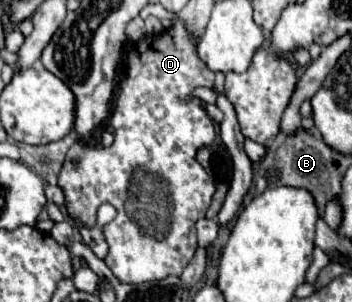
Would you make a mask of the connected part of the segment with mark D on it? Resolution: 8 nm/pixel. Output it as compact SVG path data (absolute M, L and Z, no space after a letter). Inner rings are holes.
M173 18L171 28L167 28L159 36L145 36L135 44L127 44L125 64L127 72L125 78L119 82L115 106L109 114L109 124L113 128L115 138L113 144L101 150L81 144L71 146L59 174L59 188L65 194L69 218L79 220L83 226L95 226L97 208L103 202L109 202L117 208L117 218L103 226L103 236L109 244L105 264L119 282L143 284L163 280L169 274L179 276L195 254L195 222L199 218L205 218L205 212L211 204L211 196L215 194L215 184L205 172L205 168L195 160L195 152L213 144L215 128L213 120L203 110L201 100L193 98L191 92L199 86L211 88L215 74L207 70L207 66L199 60L195 52L195 36L185 28L185 22L179 18Z

